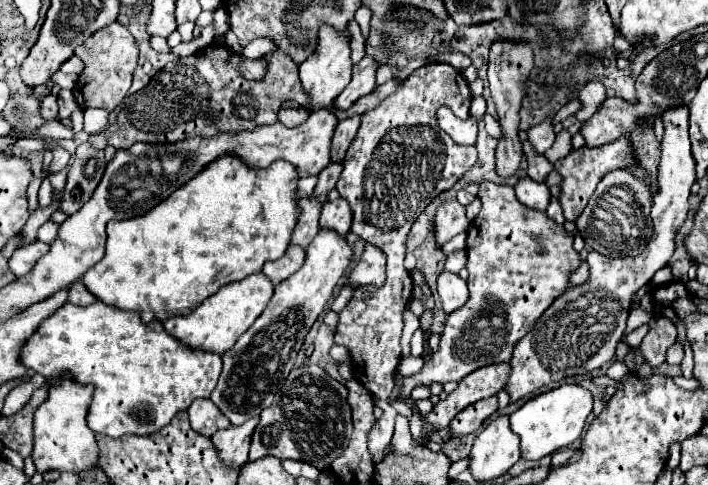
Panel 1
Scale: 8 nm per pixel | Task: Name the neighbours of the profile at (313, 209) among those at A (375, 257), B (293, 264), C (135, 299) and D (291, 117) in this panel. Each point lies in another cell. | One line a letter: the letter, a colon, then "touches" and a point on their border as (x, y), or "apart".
A: apart
B: touches (298, 245)
C: touches (297, 220)
D: apart

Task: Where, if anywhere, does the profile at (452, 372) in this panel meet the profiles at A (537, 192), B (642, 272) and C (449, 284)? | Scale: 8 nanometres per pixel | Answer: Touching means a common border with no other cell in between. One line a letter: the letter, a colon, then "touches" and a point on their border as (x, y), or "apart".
A: touches (524, 203)
B: touches (537, 319)
C: touches (465, 302)

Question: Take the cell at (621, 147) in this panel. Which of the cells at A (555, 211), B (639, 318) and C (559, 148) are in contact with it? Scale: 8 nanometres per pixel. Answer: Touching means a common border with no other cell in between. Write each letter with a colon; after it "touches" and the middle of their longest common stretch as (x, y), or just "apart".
A: touches (562, 209)
B: apart
C: touches (563, 157)

